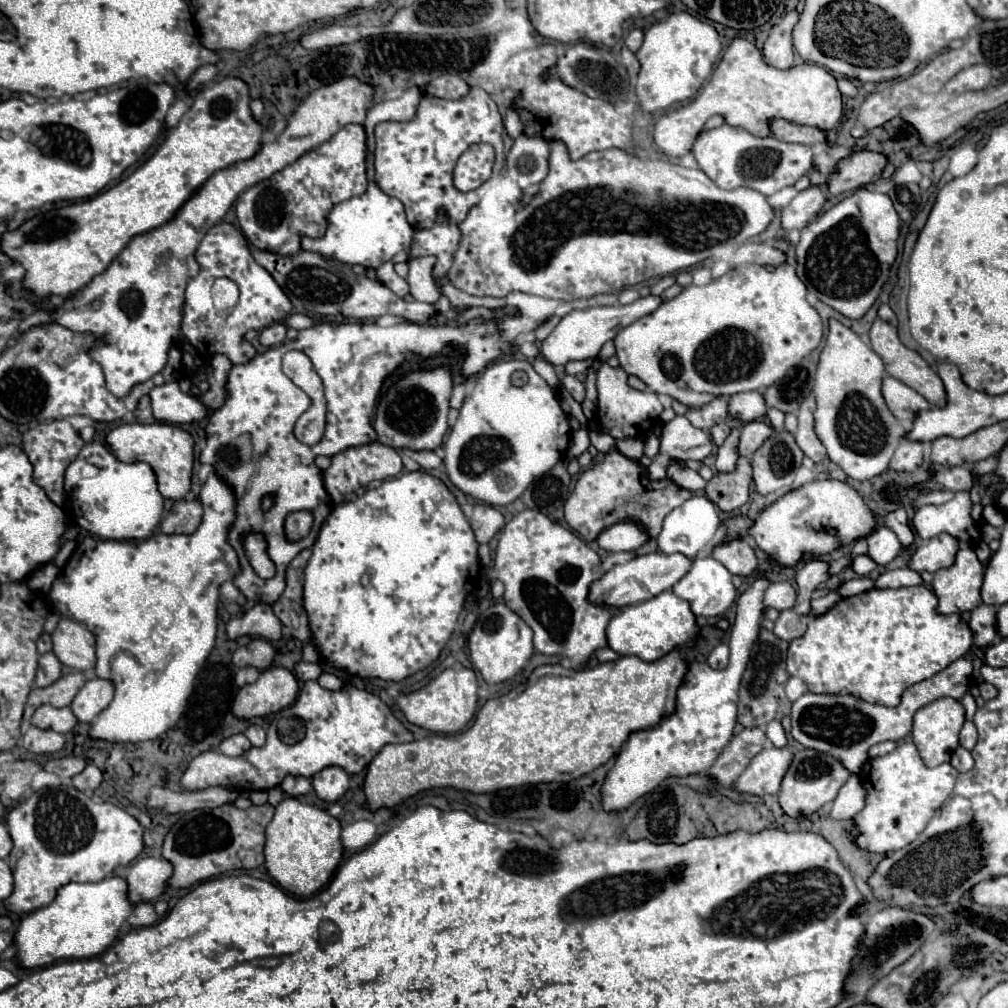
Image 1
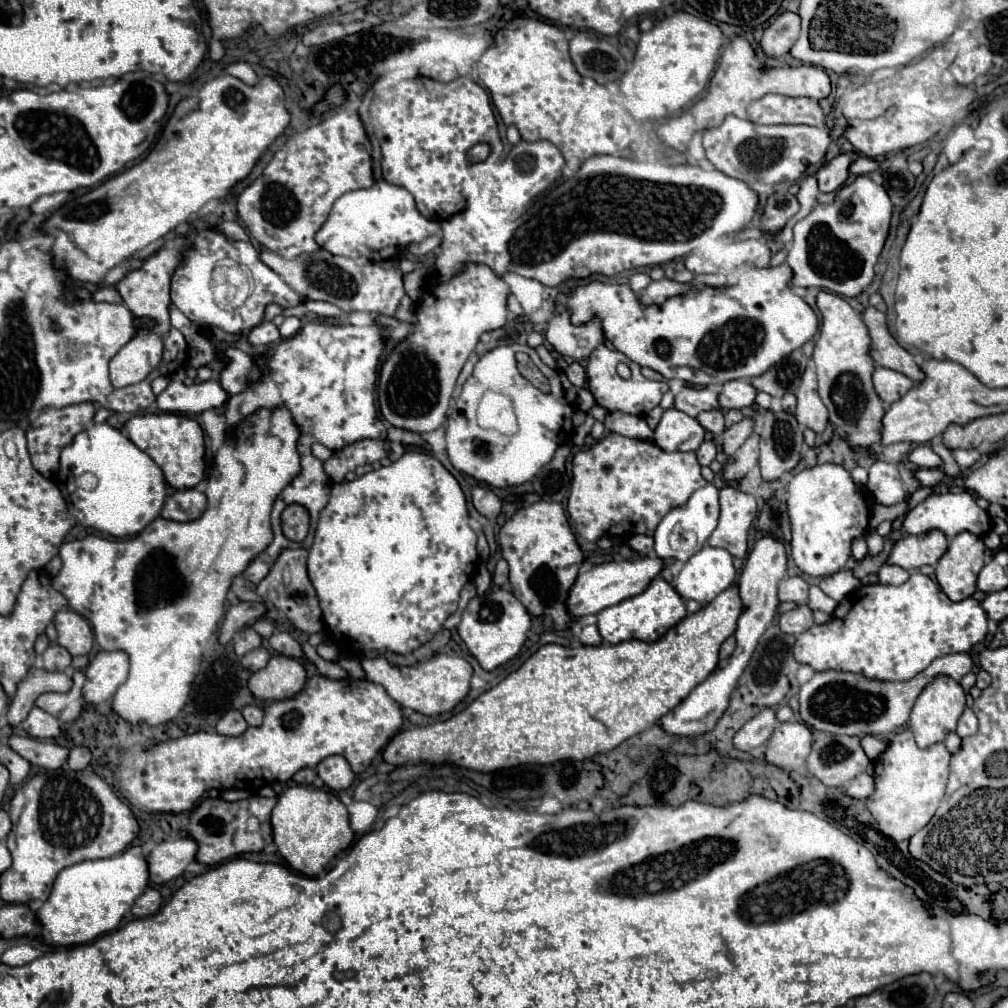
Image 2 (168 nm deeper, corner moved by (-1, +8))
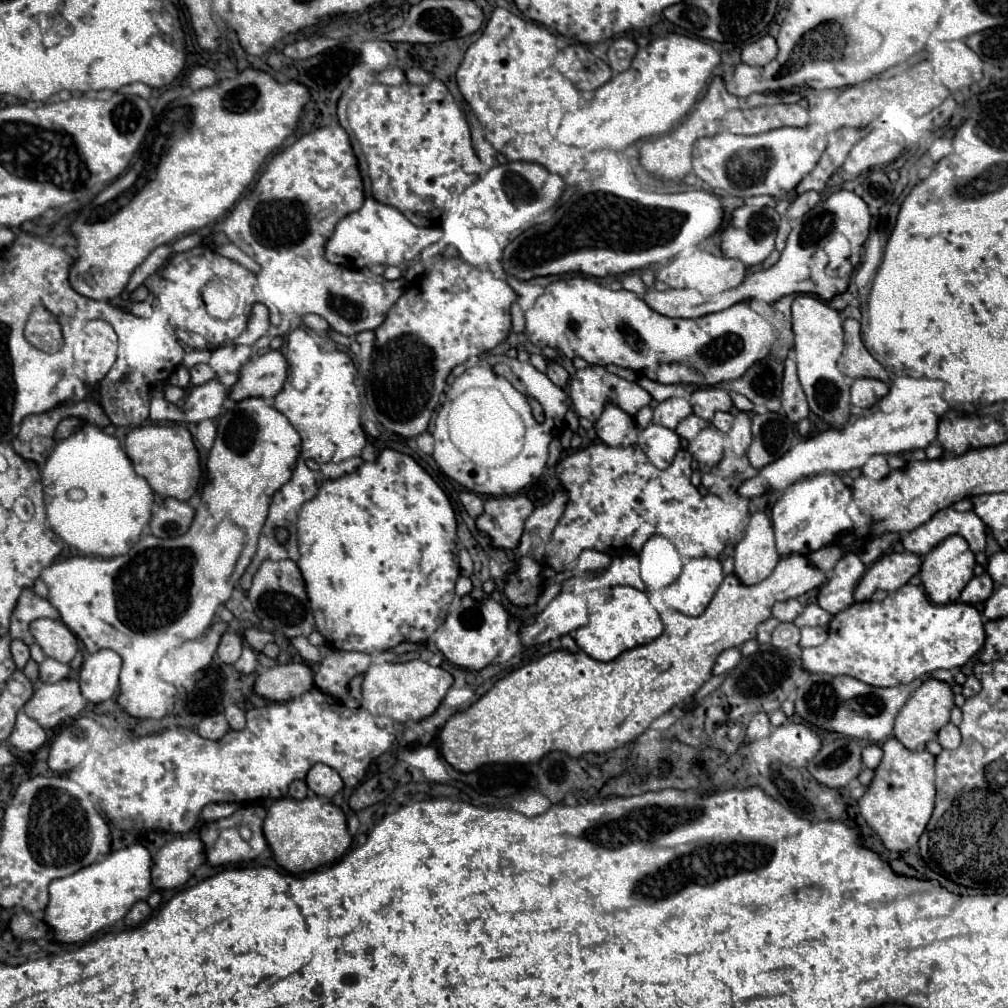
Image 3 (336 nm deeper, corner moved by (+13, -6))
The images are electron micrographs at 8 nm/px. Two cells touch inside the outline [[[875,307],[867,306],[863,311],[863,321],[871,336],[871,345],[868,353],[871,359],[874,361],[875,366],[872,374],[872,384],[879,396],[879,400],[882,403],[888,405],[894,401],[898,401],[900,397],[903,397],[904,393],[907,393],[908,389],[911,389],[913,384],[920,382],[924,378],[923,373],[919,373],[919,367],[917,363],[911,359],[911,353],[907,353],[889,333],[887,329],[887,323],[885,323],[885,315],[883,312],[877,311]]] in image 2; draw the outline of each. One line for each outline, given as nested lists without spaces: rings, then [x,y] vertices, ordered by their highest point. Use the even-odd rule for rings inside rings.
[[[867,306],[863,311],[863,321],[871,336],[871,345],[868,353],[874,361],[874,365],[887,367],[909,377],[914,384],[924,378],[923,373],[919,373],[917,363],[911,359],[911,353],[907,353],[889,333],[885,315],[877,311],[875,307]]]
[[[874,367],[872,384],[882,403],[888,405],[898,401],[913,386],[913,381],[893,369],[887,367]]]

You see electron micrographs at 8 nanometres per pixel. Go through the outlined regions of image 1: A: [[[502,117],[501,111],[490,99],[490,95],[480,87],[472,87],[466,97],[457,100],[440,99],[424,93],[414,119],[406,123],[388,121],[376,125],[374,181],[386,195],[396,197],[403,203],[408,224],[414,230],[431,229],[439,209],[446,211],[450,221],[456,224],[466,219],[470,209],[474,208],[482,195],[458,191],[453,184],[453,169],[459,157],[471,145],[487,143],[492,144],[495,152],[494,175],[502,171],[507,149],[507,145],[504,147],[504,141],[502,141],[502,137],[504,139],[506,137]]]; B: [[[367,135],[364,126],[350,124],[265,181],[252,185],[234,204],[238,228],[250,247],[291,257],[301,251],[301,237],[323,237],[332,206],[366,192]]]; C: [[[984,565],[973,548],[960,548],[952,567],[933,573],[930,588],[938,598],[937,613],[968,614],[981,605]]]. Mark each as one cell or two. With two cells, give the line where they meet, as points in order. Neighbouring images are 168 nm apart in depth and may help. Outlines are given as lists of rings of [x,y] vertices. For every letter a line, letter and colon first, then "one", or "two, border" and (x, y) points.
A: one
B: one
C: one

